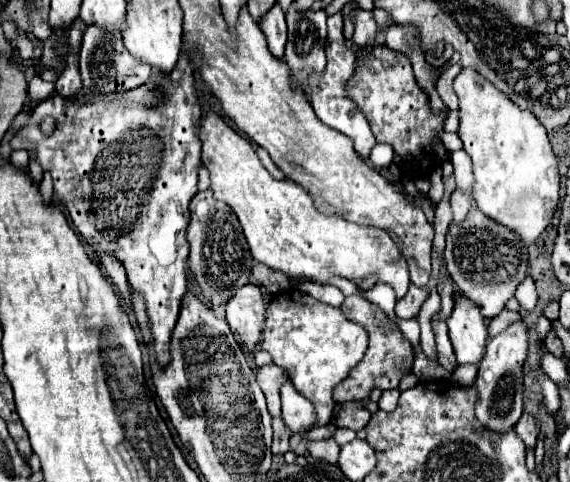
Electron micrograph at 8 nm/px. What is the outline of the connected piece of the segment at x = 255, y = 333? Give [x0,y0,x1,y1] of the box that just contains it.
[227,284,263,348]

